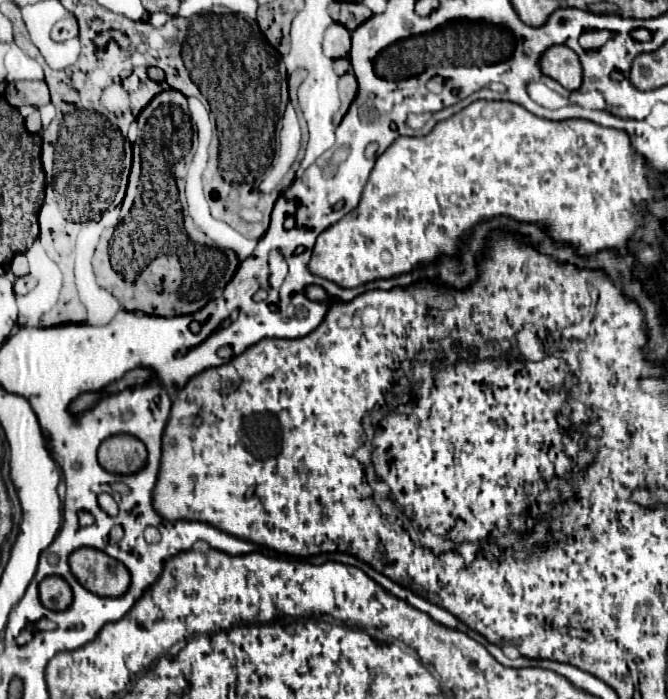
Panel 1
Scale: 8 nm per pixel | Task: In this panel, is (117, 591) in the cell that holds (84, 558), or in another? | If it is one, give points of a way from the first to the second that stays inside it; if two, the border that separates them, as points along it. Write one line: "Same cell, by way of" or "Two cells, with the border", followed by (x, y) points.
Same cell, by way of (102, 573)

